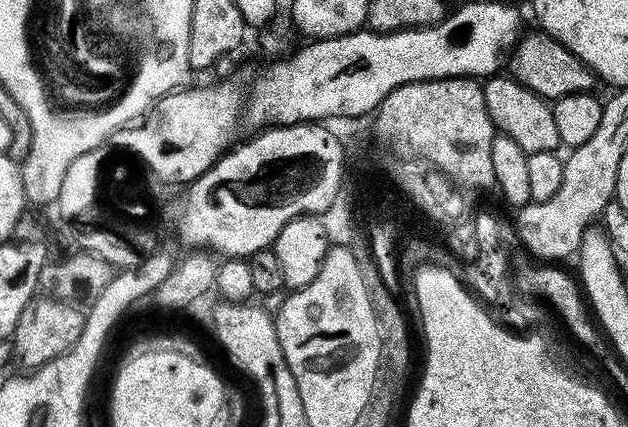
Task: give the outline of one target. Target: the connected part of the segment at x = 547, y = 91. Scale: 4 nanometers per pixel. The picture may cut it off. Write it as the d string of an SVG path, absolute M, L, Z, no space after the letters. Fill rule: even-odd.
M531 20L519 23L518 31L511 37L496 67L500 72L497 74L537 99L552 97L553 102L558 102L566 95L592 93L595 85L598 85L598 78L591 67L582 63L578 55L574 55L558 39L554 39L554 35L545 31L539 20Z

